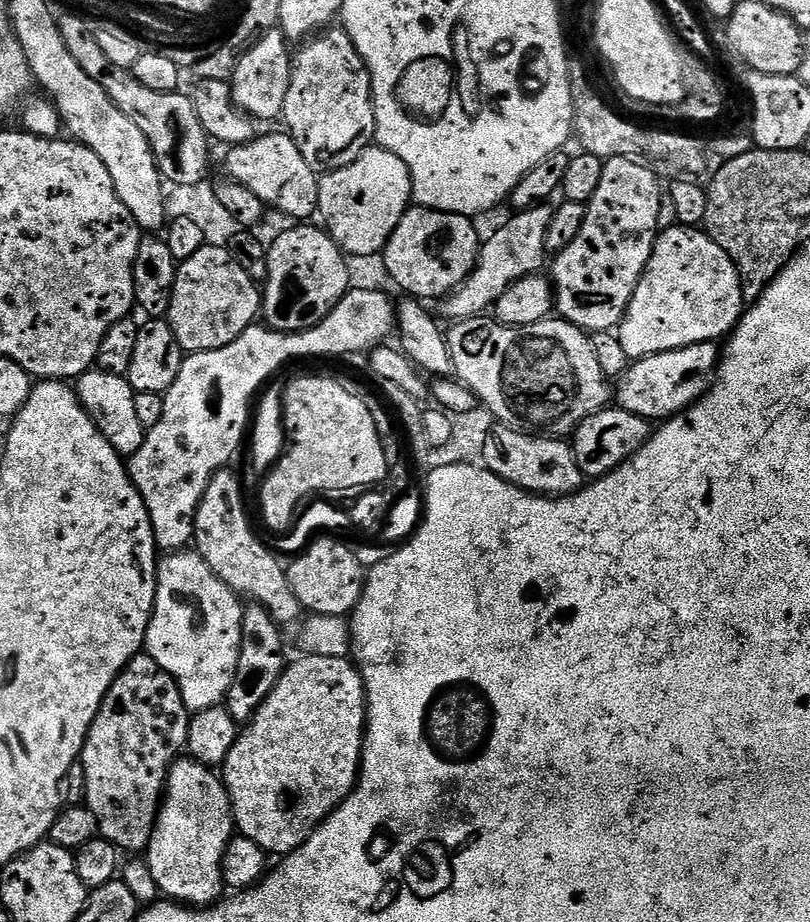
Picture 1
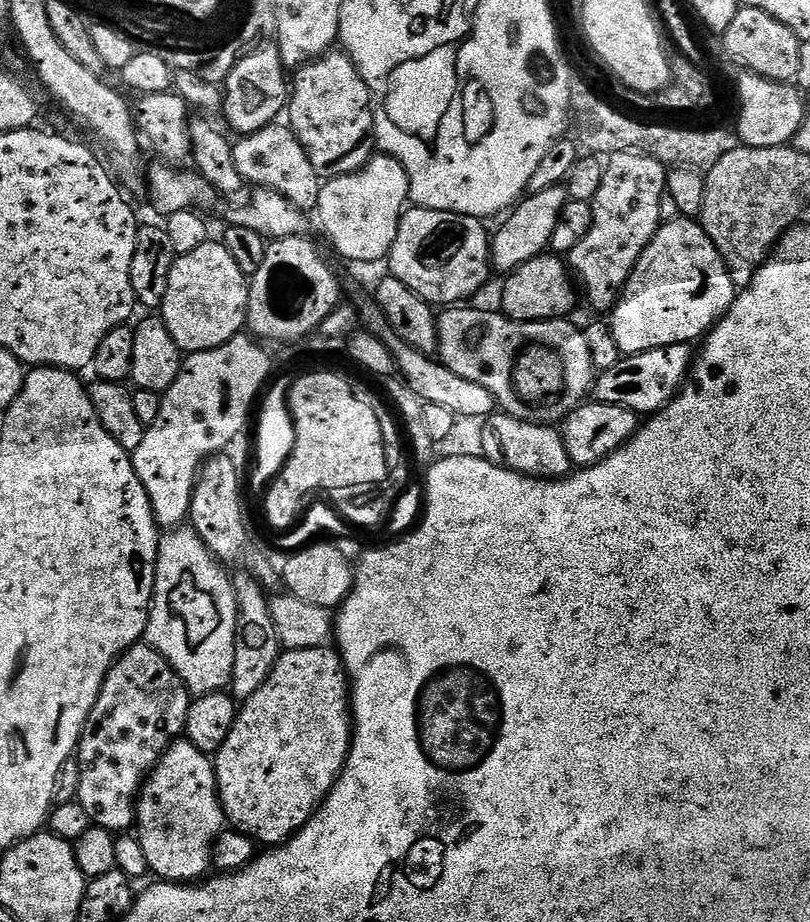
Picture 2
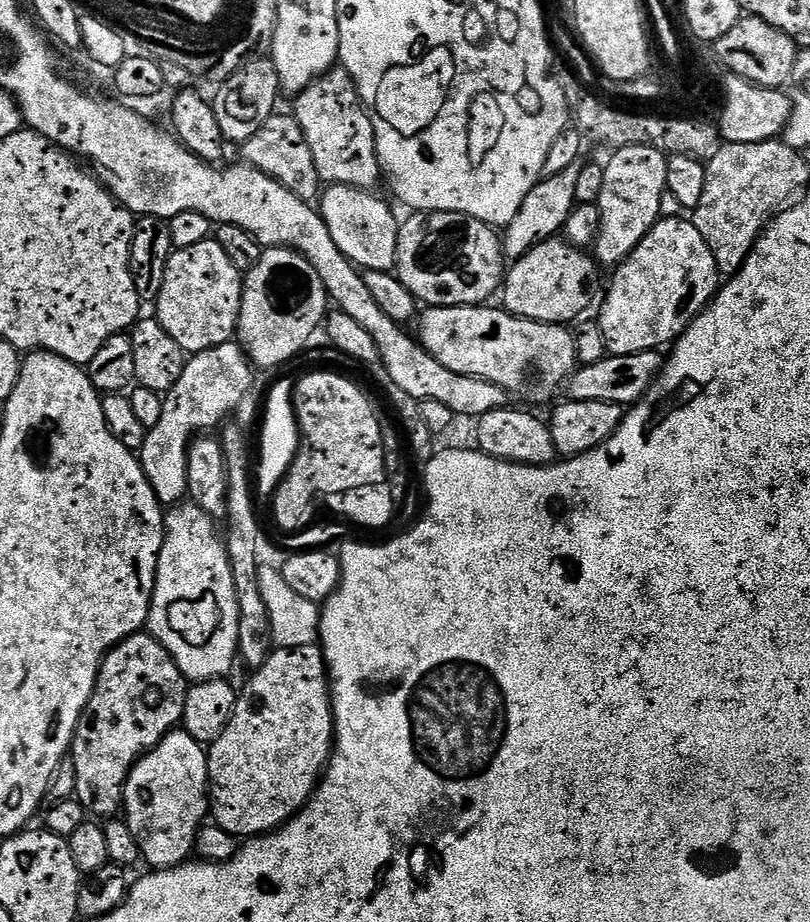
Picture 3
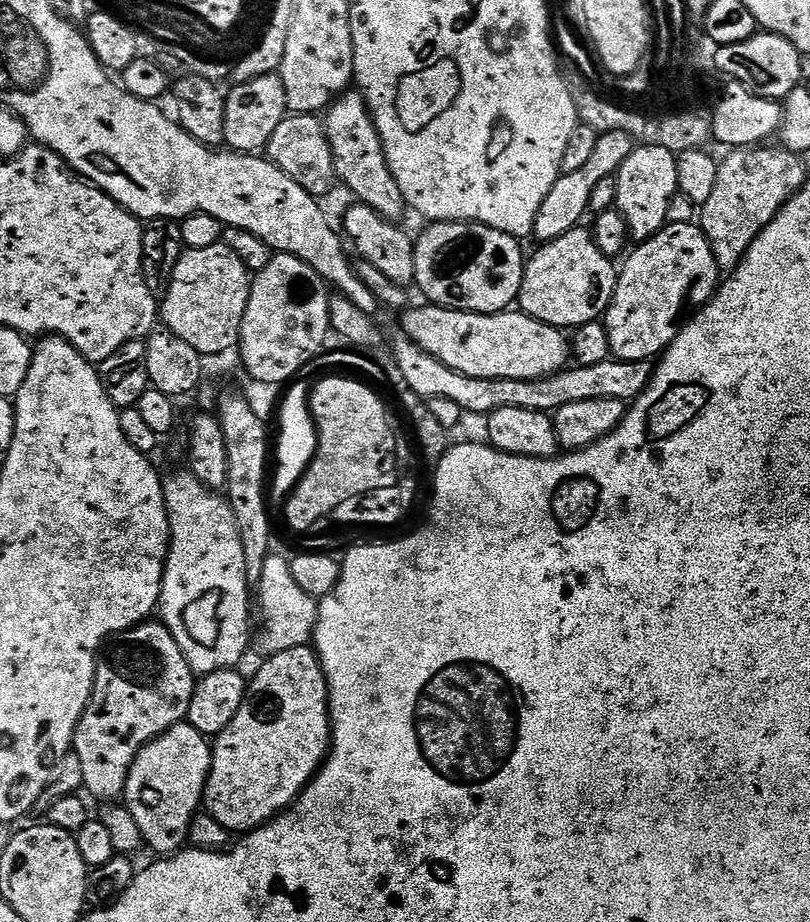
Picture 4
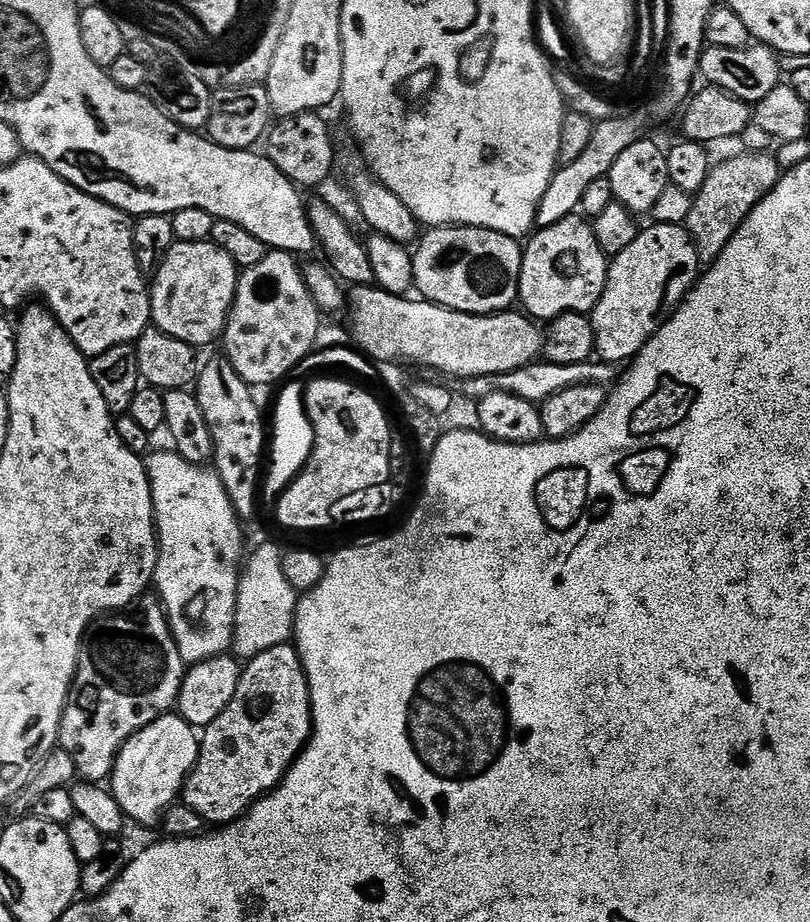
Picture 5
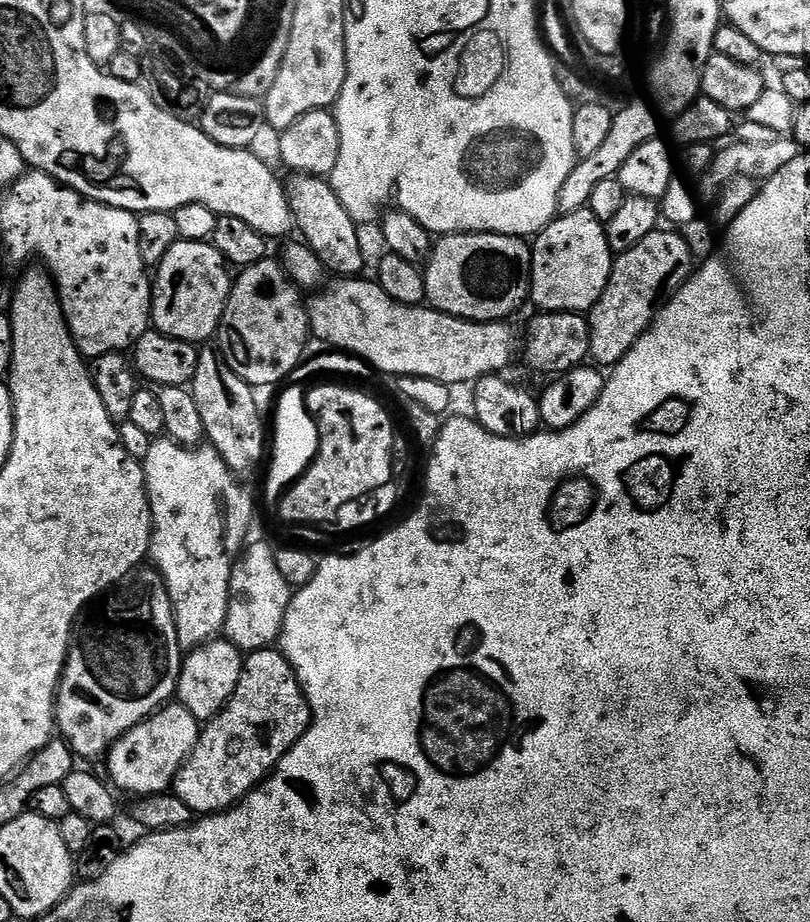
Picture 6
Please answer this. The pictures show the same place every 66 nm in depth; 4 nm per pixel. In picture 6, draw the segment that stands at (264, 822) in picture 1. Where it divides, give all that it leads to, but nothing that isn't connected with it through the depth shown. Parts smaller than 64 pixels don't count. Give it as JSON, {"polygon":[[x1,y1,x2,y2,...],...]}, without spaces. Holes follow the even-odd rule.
{"polygon":[[272,646,249,652,244,656,244,669,235,694,225,702,224,709,217,716,203,725,194,750,172,781,171,791,200,816,211,816,213,812,234,808,239,800,254,791,276,769,280,759,303,738,309,723,310,713,304,692,283,652]]}

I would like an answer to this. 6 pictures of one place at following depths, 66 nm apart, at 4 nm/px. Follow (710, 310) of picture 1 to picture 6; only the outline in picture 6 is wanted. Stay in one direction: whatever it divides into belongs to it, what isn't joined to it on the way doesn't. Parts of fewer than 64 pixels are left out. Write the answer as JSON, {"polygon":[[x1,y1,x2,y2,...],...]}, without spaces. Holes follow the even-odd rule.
{"polygon":[[657,230,646,234,646,238,642,238,642,242,638,242,629,252,621,252,615,257,601,294,586,316,587,351,592,360,597,360,593,360,597,365,614,365,632,348,651,323,654,309,661,299,660,291,671,276,676,282,688,278,694,264,692,252,683,235,674,230,668,231,672,232]]}

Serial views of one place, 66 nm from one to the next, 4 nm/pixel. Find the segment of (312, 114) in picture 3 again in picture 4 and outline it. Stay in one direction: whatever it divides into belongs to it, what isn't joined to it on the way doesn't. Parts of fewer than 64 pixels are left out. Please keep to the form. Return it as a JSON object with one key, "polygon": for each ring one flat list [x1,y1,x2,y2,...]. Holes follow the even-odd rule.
{"polygon":[[345,91,327,109,326,114,328,117,323,117,322,123,328,145,332,148,332,171,335,179,341,180,357,196,355,199,359,203,375,210,384,220,399,221,399,216,406,212,402,190,398,190,398,182,394,182,390,174,384,158,384,148,380,145,380,137,372,125,363,97,355,91]]}

